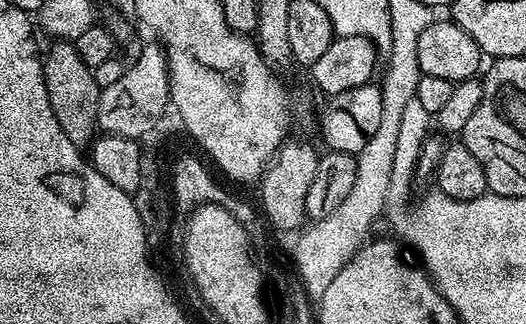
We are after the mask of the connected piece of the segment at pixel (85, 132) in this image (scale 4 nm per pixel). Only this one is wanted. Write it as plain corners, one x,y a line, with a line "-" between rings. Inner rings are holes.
56,42
48,53
43,53
44,81
62,134
74,142
81,150
87,149
98,135
98,102
100,101
101,81
96,81
97,73
78,54
75,43

